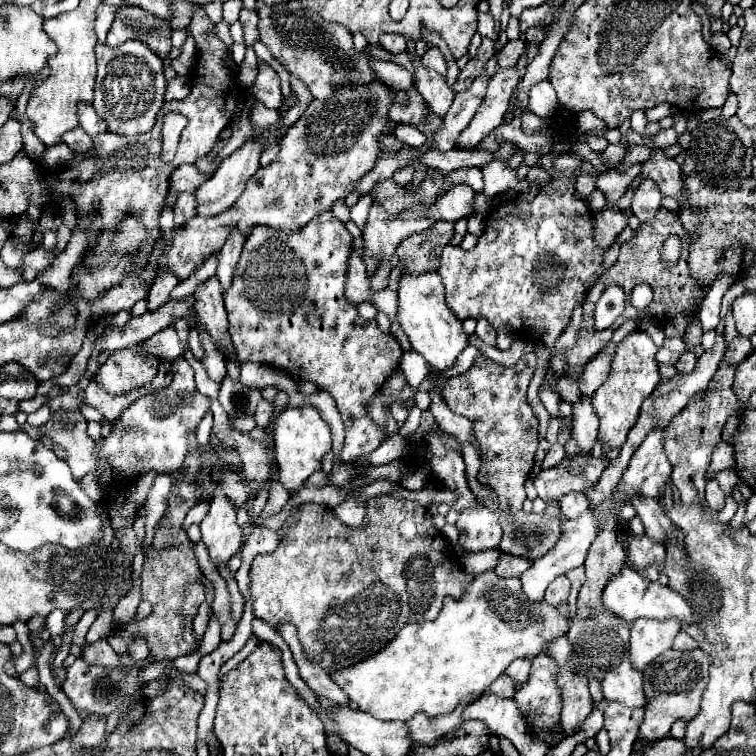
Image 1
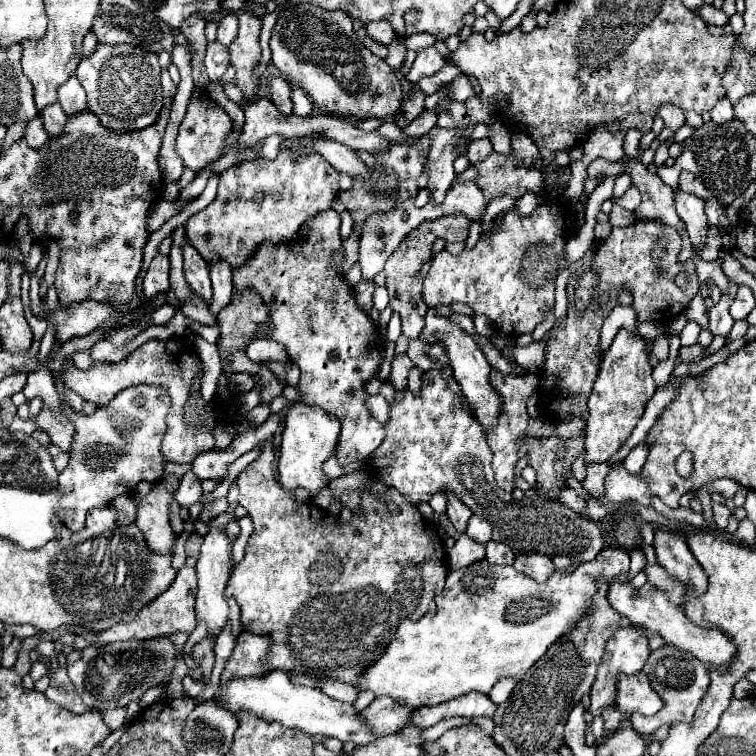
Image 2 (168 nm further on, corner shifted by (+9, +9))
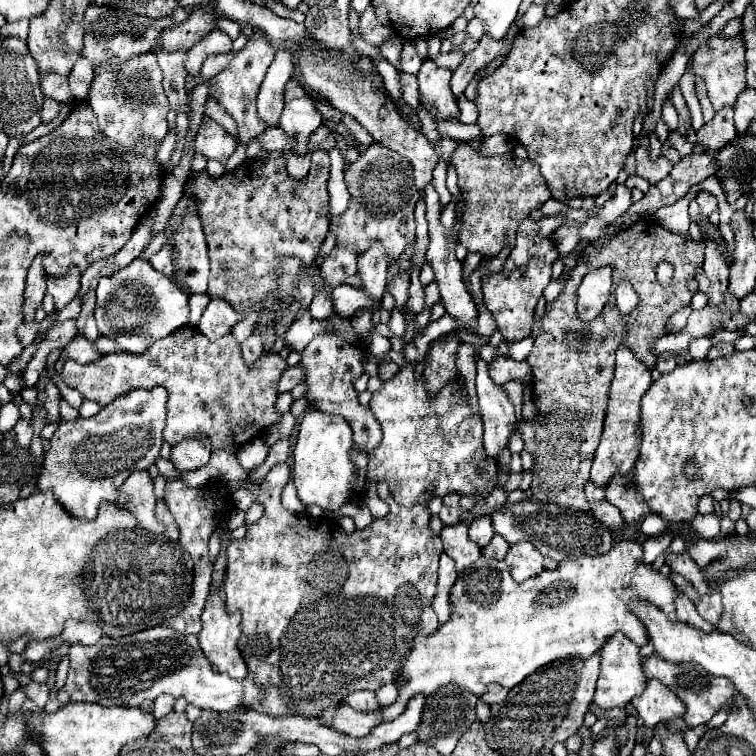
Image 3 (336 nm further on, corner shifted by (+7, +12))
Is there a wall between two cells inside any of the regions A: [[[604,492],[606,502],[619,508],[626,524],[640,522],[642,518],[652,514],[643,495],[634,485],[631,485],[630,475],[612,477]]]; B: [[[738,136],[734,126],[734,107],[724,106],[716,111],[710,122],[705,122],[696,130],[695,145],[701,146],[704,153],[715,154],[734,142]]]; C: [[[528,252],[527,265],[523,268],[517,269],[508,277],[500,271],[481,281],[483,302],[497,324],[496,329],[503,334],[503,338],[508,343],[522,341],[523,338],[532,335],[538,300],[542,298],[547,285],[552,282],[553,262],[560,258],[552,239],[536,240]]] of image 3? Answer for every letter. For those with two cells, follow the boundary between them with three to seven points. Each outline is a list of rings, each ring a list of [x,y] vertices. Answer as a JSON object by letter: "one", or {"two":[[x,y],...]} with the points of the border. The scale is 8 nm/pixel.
{"A":"one","B":"one","C":"one"}

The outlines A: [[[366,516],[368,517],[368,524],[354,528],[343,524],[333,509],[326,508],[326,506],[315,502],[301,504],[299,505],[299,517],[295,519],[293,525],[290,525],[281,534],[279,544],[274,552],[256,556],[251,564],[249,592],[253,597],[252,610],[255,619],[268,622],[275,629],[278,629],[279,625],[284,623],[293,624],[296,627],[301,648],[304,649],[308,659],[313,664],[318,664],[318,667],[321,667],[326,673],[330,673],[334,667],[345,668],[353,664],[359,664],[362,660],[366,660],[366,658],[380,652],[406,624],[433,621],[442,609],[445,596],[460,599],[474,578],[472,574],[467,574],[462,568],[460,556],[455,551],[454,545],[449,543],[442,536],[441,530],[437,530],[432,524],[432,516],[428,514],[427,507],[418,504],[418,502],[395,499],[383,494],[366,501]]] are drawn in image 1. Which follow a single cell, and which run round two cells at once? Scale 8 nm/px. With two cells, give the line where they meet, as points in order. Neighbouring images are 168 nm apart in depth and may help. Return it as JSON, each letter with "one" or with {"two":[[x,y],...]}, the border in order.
{"A":"one"}

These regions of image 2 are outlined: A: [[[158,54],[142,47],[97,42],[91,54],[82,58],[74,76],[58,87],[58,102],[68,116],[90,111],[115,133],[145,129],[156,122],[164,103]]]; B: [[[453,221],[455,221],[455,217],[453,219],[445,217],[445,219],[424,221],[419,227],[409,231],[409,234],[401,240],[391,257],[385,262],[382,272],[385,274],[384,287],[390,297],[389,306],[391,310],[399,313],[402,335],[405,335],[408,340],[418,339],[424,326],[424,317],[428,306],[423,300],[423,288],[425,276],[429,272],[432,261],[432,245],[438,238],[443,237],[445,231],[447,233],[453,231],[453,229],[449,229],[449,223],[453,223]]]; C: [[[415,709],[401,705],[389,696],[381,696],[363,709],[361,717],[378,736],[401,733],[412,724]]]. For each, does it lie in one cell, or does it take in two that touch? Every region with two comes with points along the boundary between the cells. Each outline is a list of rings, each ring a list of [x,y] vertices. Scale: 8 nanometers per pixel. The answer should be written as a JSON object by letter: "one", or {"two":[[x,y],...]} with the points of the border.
{"A":{"two":[[74,76],[85,92],[86,102],[90,110]]},"B":"one","C":"one"}

